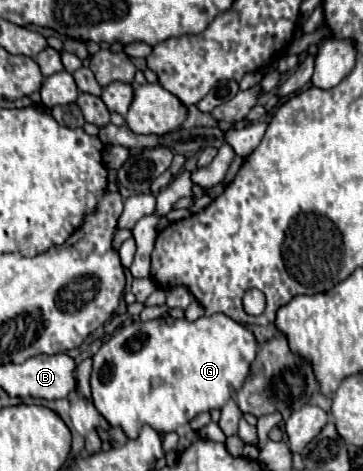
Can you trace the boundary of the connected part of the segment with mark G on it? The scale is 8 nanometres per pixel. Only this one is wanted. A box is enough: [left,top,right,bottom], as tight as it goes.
[91,314,257,440]

